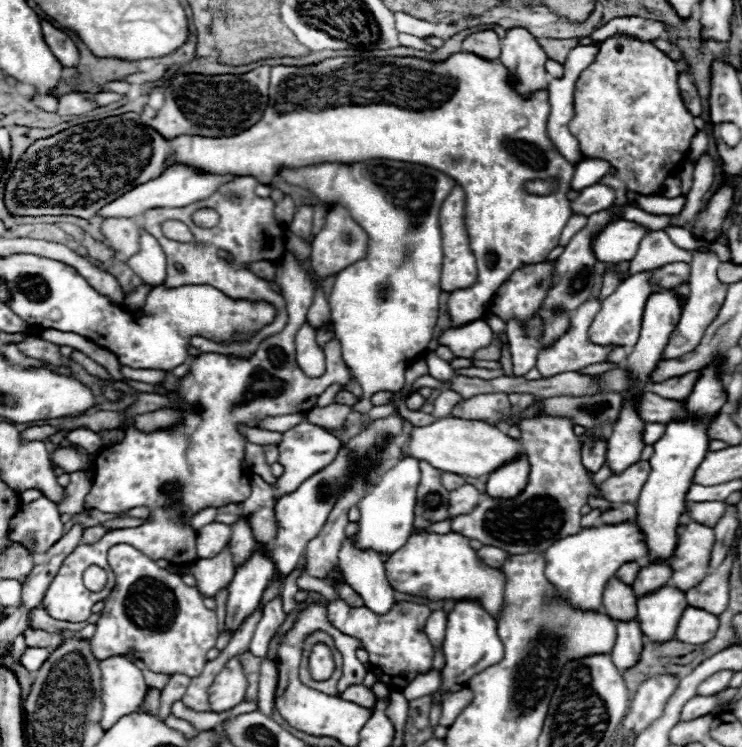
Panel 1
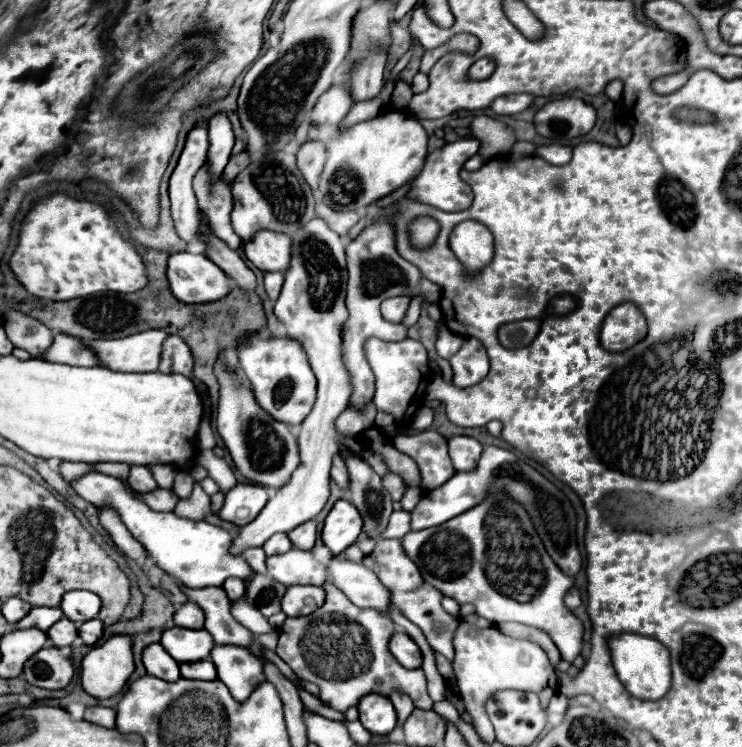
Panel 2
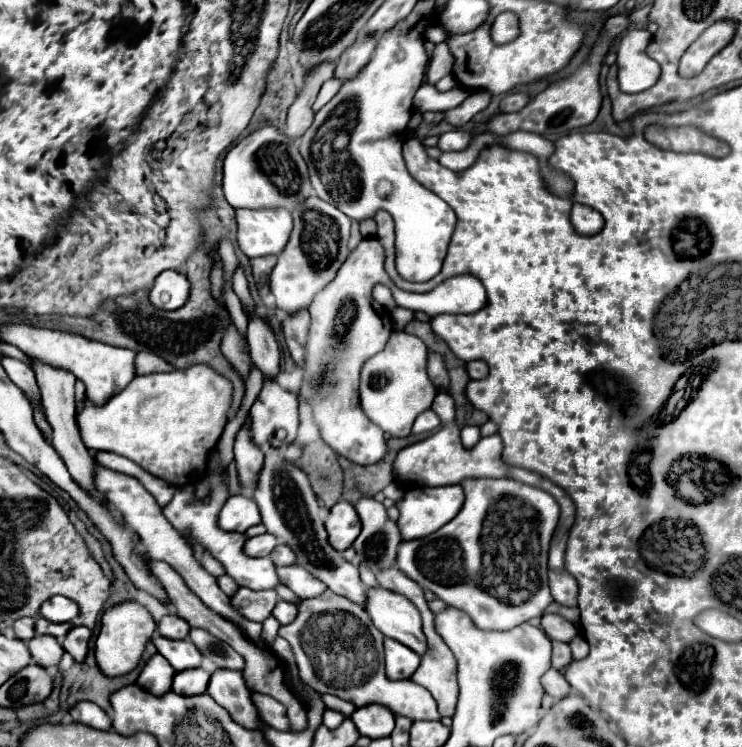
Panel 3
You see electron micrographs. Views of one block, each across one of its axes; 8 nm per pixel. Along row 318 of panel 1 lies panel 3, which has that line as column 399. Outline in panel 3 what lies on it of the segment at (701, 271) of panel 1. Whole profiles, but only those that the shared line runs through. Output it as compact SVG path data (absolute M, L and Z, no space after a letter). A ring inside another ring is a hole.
M326 590L322 596L302 600L300 612L292 624L280 626L278 634L292 646L300 678L318 694L334 694L354 702L358 708L368 706L368 698L396 698L396 712L410 720L440 720L432 694L412 680L388 680L384 672L384 636L374 628L368 612Z

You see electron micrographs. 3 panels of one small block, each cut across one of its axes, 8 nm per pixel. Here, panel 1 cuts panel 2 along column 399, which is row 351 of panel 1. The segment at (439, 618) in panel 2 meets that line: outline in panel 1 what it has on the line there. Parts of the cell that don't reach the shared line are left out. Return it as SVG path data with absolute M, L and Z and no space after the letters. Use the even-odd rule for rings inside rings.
M588 300L588 302L584 302L584 304L570 316L568 332L564 332L564 336L560 336L560 340L552 342L550 346L540 348L536 368L540 370L542 378L550 378L550 376L560 374L560 372L580 370L580 368L590 366L590 364L596 364L596 362L606 362L606 356L608 356L608 352L612 350L612 346L596 346L596 344L592 344L592 342L588 340L588 324L592 324L592 320L594 320L594 316L598 314L598 310L600 310L600 302L598 302L598 300Z

